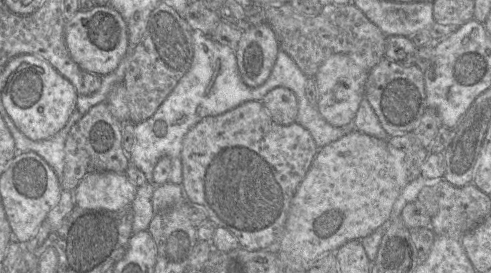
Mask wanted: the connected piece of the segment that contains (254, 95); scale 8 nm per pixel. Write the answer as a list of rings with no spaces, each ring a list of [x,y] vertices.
[[[200,30],[192,32],[194,56],[190,69],[180,79],[176,87],[157,109],[152,117],[135,125],[135,144],[129,154],[130,163],[140,169],[147,182],[153,182],[153,170],[158,161],[167,156],[171,159],[171,183],[181,185],[183,170],[181,151],[183,139],[189,130],[208,116],[220,115],[246,101],[262,101],[263,97],[275,87],[291,89],[297,96],[298,114],[296,121],[312,135],[318,148],[336,141],[351,130],[353,125],[336,127],[328,123],[305,95],[307,77],[296,62],[283,50],[279,50],[275,64],[266,81],[258,87],[250,87],[241,78],[236,51],[222,45]]]

